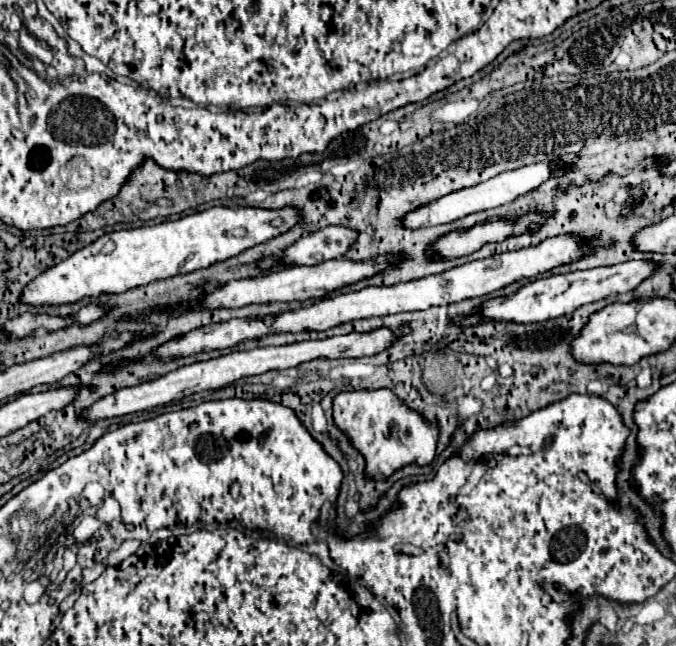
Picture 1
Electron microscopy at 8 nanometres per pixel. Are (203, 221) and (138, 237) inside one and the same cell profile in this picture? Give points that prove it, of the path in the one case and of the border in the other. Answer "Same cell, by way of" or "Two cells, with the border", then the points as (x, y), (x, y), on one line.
Same cell, by way of (170, 228)

